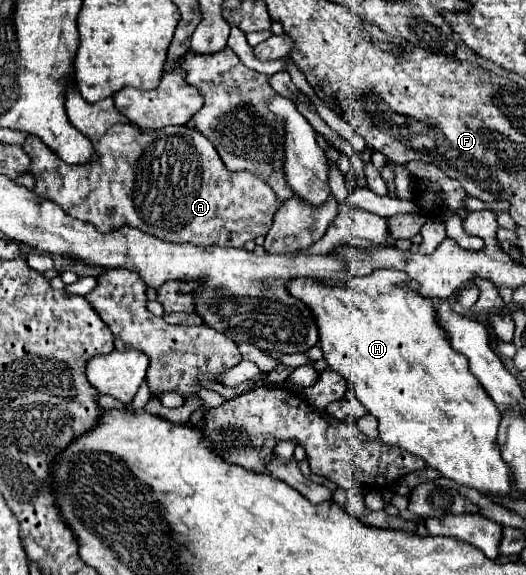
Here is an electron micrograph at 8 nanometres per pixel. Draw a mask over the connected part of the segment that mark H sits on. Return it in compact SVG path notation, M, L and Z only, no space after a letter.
M380 268L368 276L352 278L344 286L328 286L314 278L296 278L288 282L288 290L312 310L324 360L330 370L342 374L348 384L354 386L360 402L376 416L382 442L424 458L430 468L436 468L462 486L492 494L510 492L508 464L502 462L498 448L498 424L502 414L482 390L476 376L470 374L468 360L452 350L446 332L438 324L434 300L418 294L418 284L410 282L408 274Z

